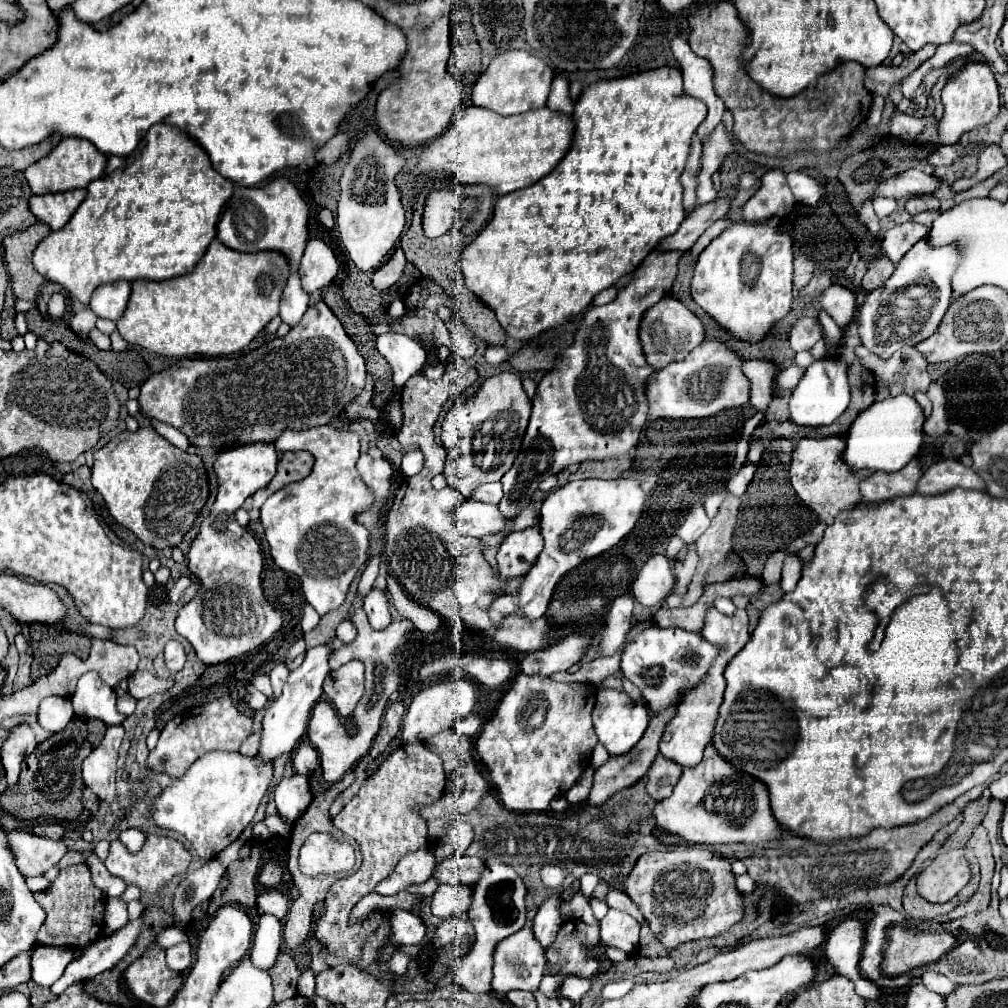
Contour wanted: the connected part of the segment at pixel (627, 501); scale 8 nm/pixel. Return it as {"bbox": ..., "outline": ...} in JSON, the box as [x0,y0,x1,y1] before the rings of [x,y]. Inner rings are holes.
{"bbox":[492,476,646,622],"outline":[[[620,476],[614,480],[574,480],[562,488],[552,490],[542,502],[540,530],[544,536],[544,550],[526,574],[518,594],[500,596],[492,604],[492,620],[500,622],[500,618],[508,614],[522,614],[530,620],[540,618],[548,608],[560,576],[580,566],[584,560],[594,558],[618,544],[636,526],[644,508],[644,500],[646,494],[642,490],[642,482],[634,476]]]}

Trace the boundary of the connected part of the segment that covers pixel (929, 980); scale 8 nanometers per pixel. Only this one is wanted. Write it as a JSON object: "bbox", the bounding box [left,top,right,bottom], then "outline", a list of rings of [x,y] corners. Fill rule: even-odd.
{"bbox":[920,972,954,996],"outline":[[[924,972],[922,976],[920,976],[920,982],[926,986],[926,988],[930,988],[932,992],[936,992],[936,994],[940,994],[940,996],[946,996],[946,994],[950,994],[952,990],[954,990],[954,982],[952,980],[948,980],[946,976],[942,976],[942,974],[938,974],[938,972]]]}

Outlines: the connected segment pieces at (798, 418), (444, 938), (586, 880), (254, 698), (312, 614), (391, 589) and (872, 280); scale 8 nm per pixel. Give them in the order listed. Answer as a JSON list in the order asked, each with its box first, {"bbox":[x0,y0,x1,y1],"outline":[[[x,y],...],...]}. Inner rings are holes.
[{"bbox":[790,356,850,426],"outline":[[[826,356],[818,362],[812,362],[798,386],[790,394],[790,418],[800,426],[824,426],[832,424],[850,402],[850,384],[848,384],[848,364],[840,356]]]},{"bbox":[432,916,466,946],"outline":[[[452,916],[452,918],[446,918],[434,932],[432,936],[432,942],[434,946],[446,946],[450,942],[454,942],[456,938],[464,938],[466,934],[466,922],[460,918],[460,916]]]},{"bbox":[580,874,599,898],"outline":[[[585,874],[580,878],[580,892],[585,898],[589,898],[595,890],[599,882],[598,876],[594,874]],[[592,878],[594,878],[594,884],[592,884]]]},{"bbox":[245,684,268,710],"outline":[[[252,684],[246,686],[245,701],[248,702],[250,708],[254,708],[254,710],[260,710],[260,708],[264,708],[264,706],[268,704],[268,698],[266,698],[260,690],[256,690]]]},{"bbox":[300,604,320,632],"outline":[[[306,604],[306,608],[304,608],[304,616],[302,616],[302,622],[300,622],[302,630],[304,630],[304,632],[310,632],[310,630],[318,624],[318,620],[320,620],[318,612],[316,612],[310,604]]]},{"bbox":[386,574,440,632],"outline":[[[388,574],[388,588],[386,590],[388,590],[390,602],[398,610],[398,614],[408,618],[418,630],[434,632],[440,626],[438,614],[430,612],[430,608],[428,610],[422,608],[422,604],[414,604],[414,600],[410,600],[406,596],[406,592],[402,592],[402,586],[398,584],[398,580],[394,580],[392,574]]]},{"bbox":[862,256,894,292],"outline":[[[886,256],[876,258],[876,260],[870,264],[870,268],[868,268],[868,272],[866,272],[864,280],[862,280],[862,288],[864,288],[866,292],[874,290],[876,286],[880,288],[880,286],[884,284],[884,280],[888,280],[888,278],[892,276],[892,272],[894,272],[894,264],[892,264]]]}]

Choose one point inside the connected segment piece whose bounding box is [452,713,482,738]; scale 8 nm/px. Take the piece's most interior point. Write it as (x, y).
(471, 724)

